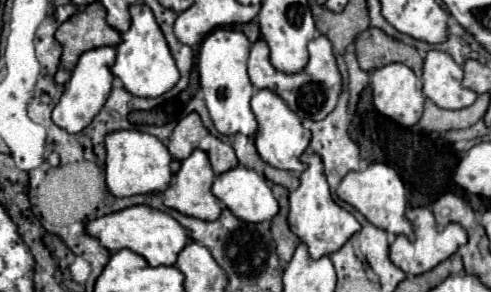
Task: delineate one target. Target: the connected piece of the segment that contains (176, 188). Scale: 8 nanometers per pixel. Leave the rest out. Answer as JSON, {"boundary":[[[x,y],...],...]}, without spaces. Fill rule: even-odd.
{"boundary":[[[194,150],[186,160],[182,160],[180,172],[174,174],[170,186],[164,190],[164,204],[184,216],[214,220],[220,216],[222,206],[210,192],[214,172],[208,158],[204,166],[204,156],[202,150]]]}

